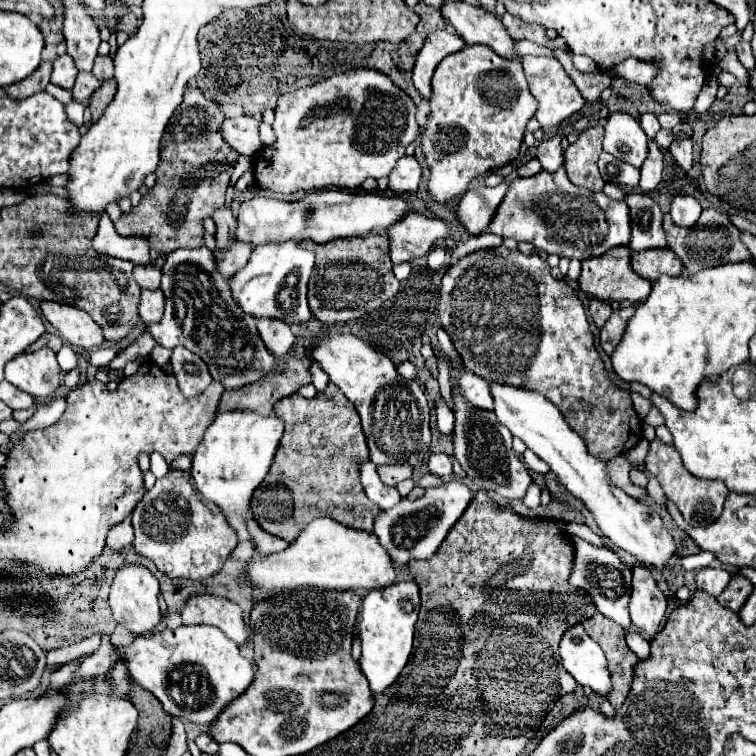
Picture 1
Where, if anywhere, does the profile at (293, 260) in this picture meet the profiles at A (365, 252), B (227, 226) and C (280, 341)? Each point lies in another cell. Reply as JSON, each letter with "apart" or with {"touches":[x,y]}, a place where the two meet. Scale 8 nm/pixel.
{"A":{"touches":[310,274]},"B":"apart","C":{"touches":[276,318]}}

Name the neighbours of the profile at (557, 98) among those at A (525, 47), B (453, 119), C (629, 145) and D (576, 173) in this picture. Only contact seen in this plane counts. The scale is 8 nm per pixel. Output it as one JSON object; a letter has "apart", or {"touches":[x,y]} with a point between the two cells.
{"A":{"touches":[539,55]},"B":{"touches":[529,88]},"C":"apart","D":"apart"}

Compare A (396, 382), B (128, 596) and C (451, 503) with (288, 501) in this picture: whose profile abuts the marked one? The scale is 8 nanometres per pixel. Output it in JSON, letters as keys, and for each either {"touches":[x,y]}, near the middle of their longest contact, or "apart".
{"A":{"touches":[358,414]},"B":"apart","C":{"touches":[373,520]}}

